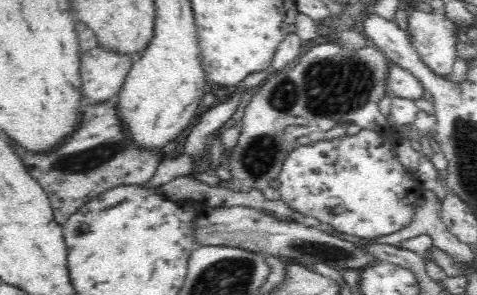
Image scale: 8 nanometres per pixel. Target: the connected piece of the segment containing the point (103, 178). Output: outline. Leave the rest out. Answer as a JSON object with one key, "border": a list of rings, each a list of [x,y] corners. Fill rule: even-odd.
{"border":[[[105,99],[98,103],[86,103],[79,130],[65,140],[61,148],[53,154],[33,154],[19,150],[27,173],[48,195],[54,219],[63,224],[72,214],[87,202],[100,197],[106,191],[122,184],[147,184],[155,176],[159,167],[159,154],[170,145],[163,147],[141,147],[123,127],[117,103]]]}

